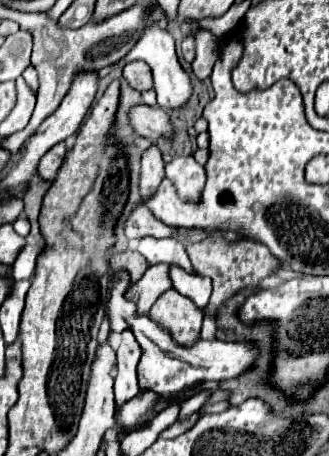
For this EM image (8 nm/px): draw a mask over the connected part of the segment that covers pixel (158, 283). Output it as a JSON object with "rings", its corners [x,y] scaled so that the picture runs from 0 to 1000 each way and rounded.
{"rings":[[[471,579],[453,583],[441,601],[398,623],[398,632],[380,640],[380,654],[410,658],[422,689],[447,689],[465,662],[514,632],[526,632],[514,610],[514,579]]]}

